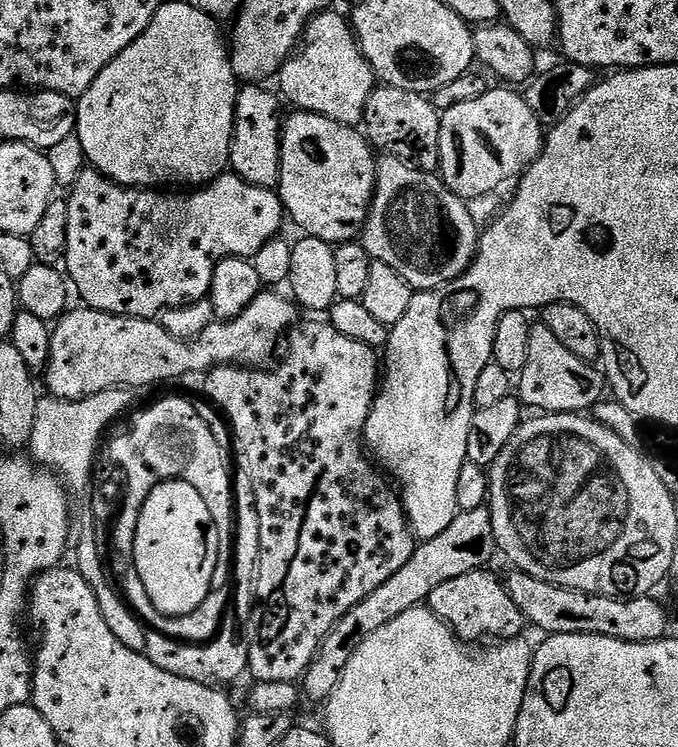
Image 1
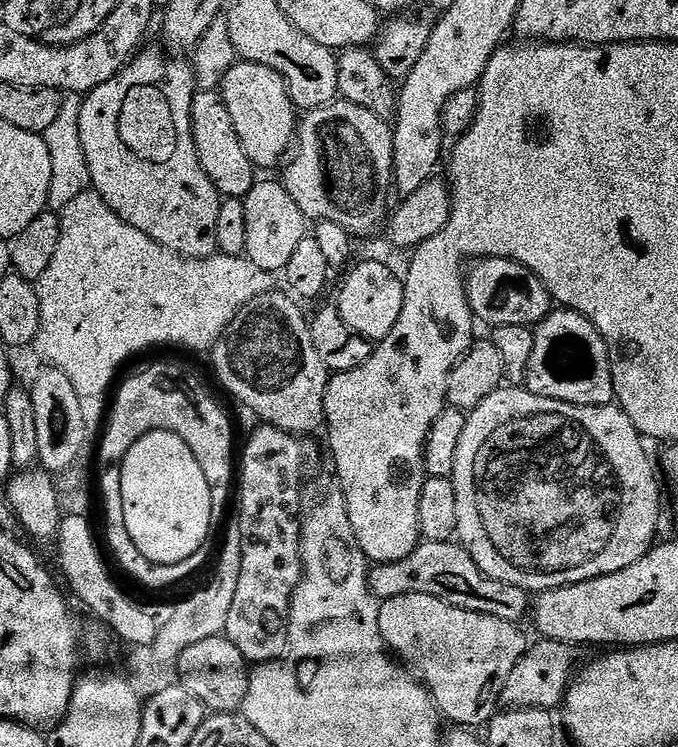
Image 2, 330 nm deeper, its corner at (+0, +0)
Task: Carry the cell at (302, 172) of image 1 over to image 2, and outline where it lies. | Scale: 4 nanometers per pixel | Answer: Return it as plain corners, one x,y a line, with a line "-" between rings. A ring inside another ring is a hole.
240,60
225,75
218,91
226,102
226,110
230,110
234,130
238,130
238,142
242,142
242,150
246,150
246,158
250,158
252,165
263,170
274,167
280,159
283,161
296,136
298,109
292,103
282,74
270,70
270,66

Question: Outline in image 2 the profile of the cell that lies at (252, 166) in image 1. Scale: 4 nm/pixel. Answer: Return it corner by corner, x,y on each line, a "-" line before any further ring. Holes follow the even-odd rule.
197,91
192,95
192,137
198,150
198,162
202,162
202,170
214,182
216,191
224,198
242,198
250,194
258,179
257,169
246,158
246,150
242,150
242,142
238,142
238,130
234,130
234,122
230,118
230,110
226,110
226,102
219,91

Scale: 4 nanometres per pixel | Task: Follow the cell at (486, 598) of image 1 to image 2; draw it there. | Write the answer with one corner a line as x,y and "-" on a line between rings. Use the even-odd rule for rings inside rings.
402,594
380,605
378,630
384,639
384,647
401,665
414,673
435,704
437,712
445,721
469,730
480,730
496,715
502,704
504,687
510,679
514,666
527,650
529,641
510,620
494,618
490,614
478,614
474,610
462,610
434,598
430,594

